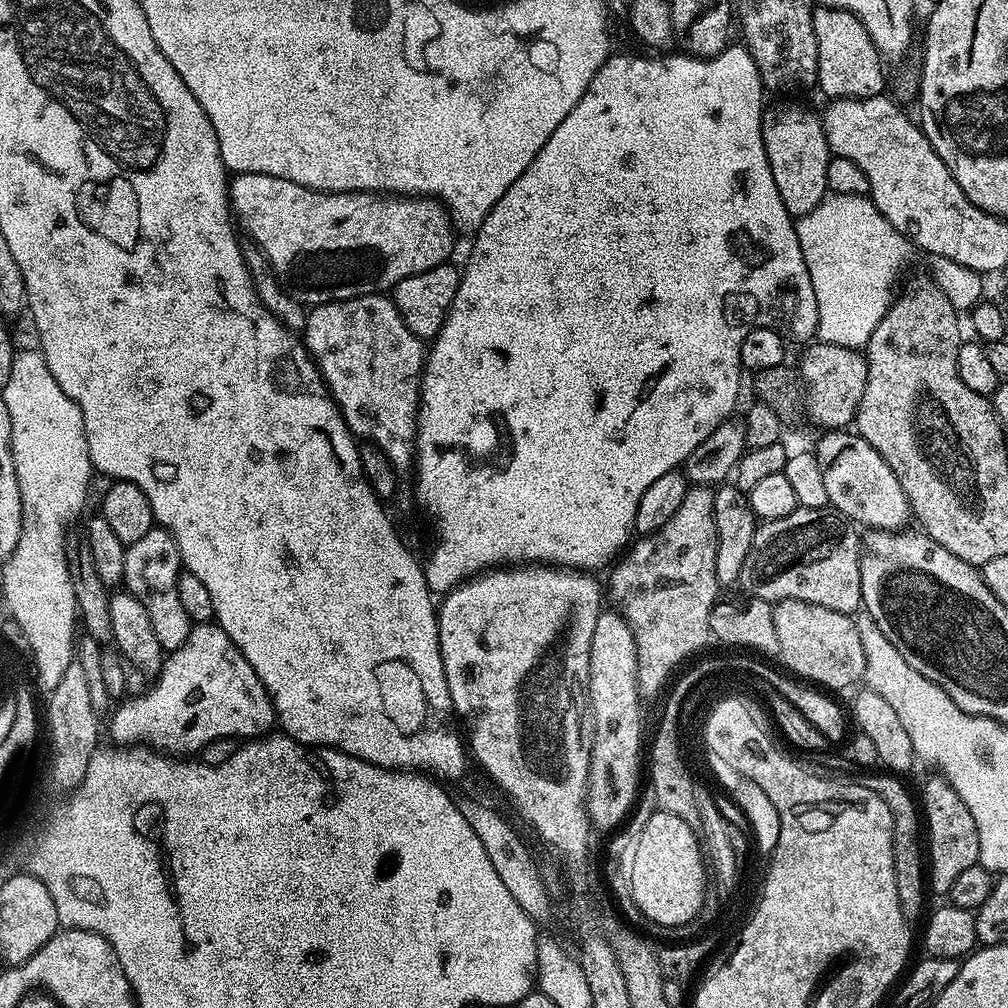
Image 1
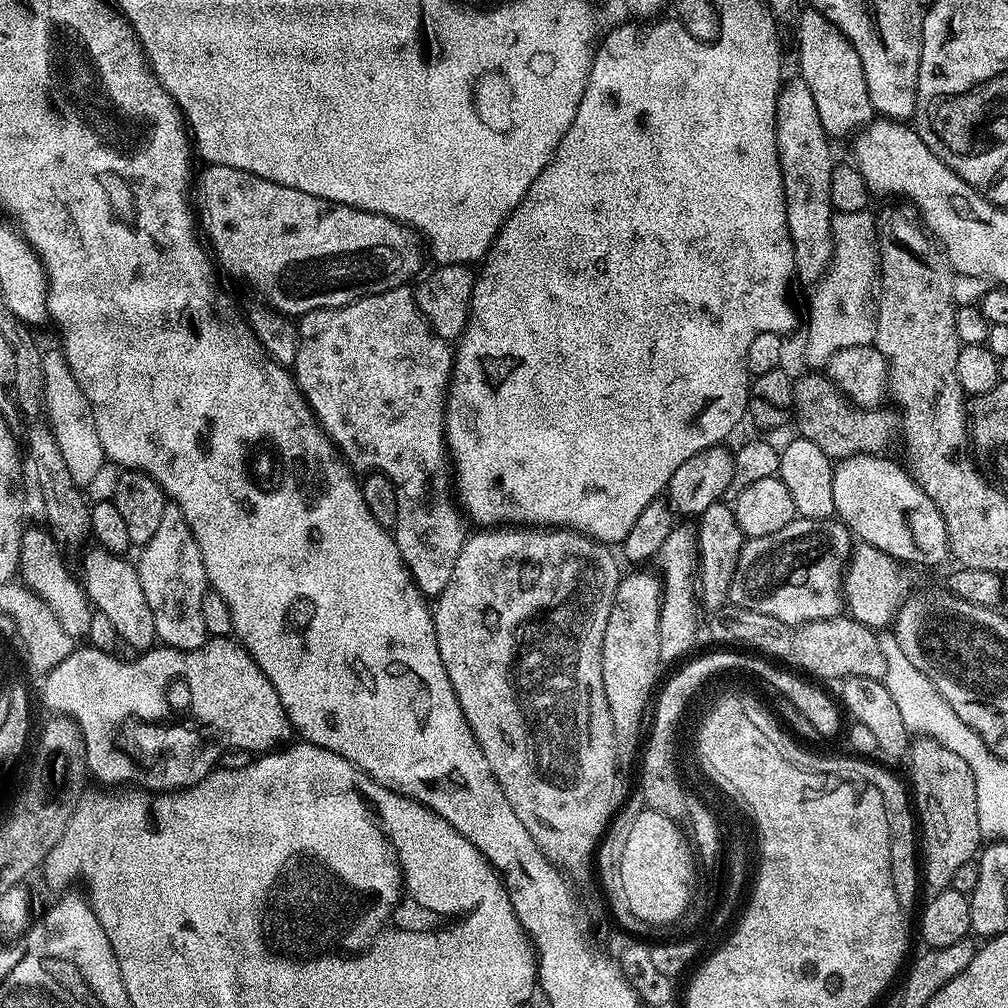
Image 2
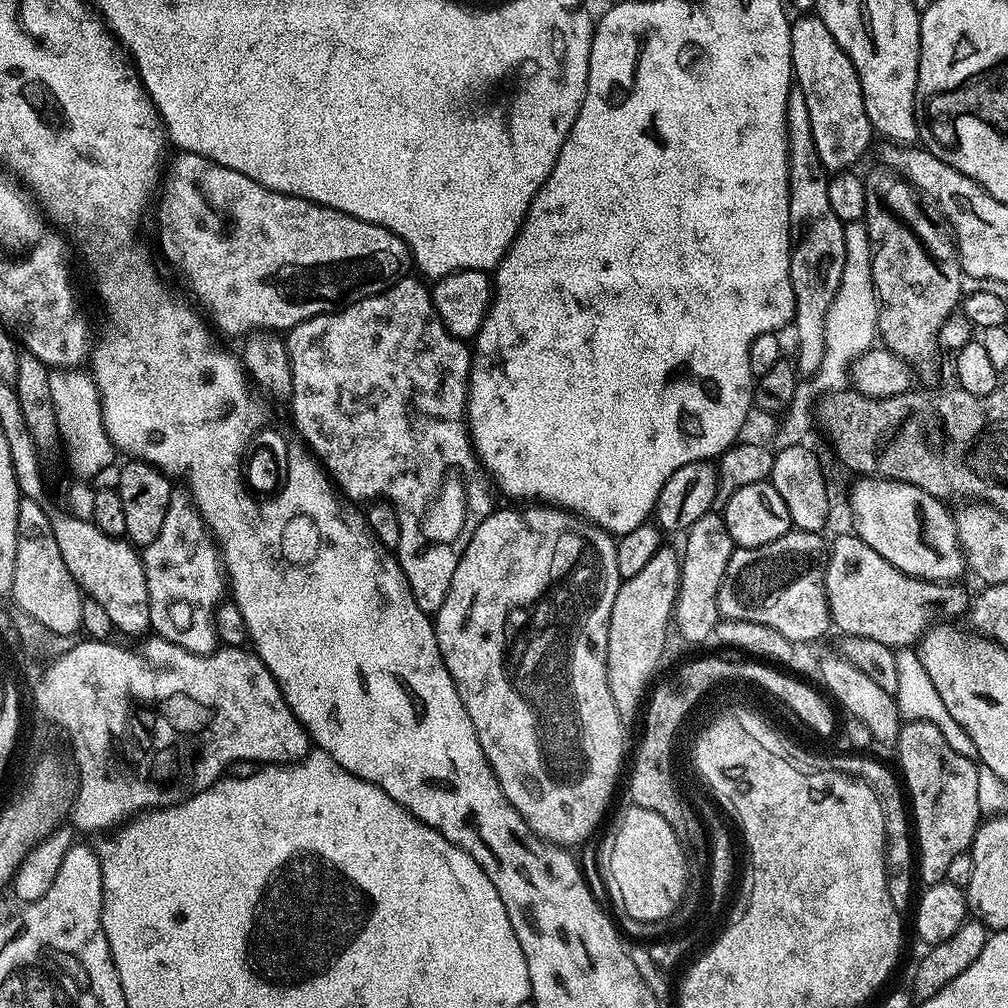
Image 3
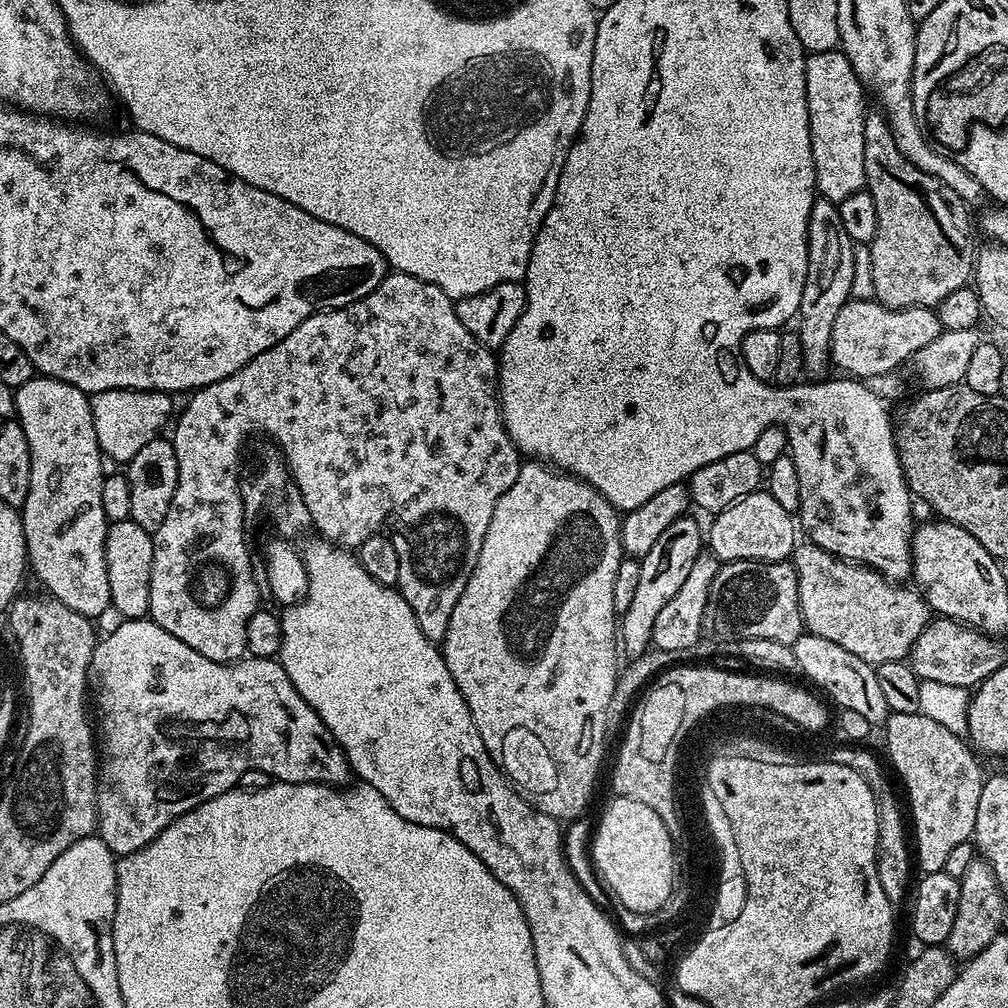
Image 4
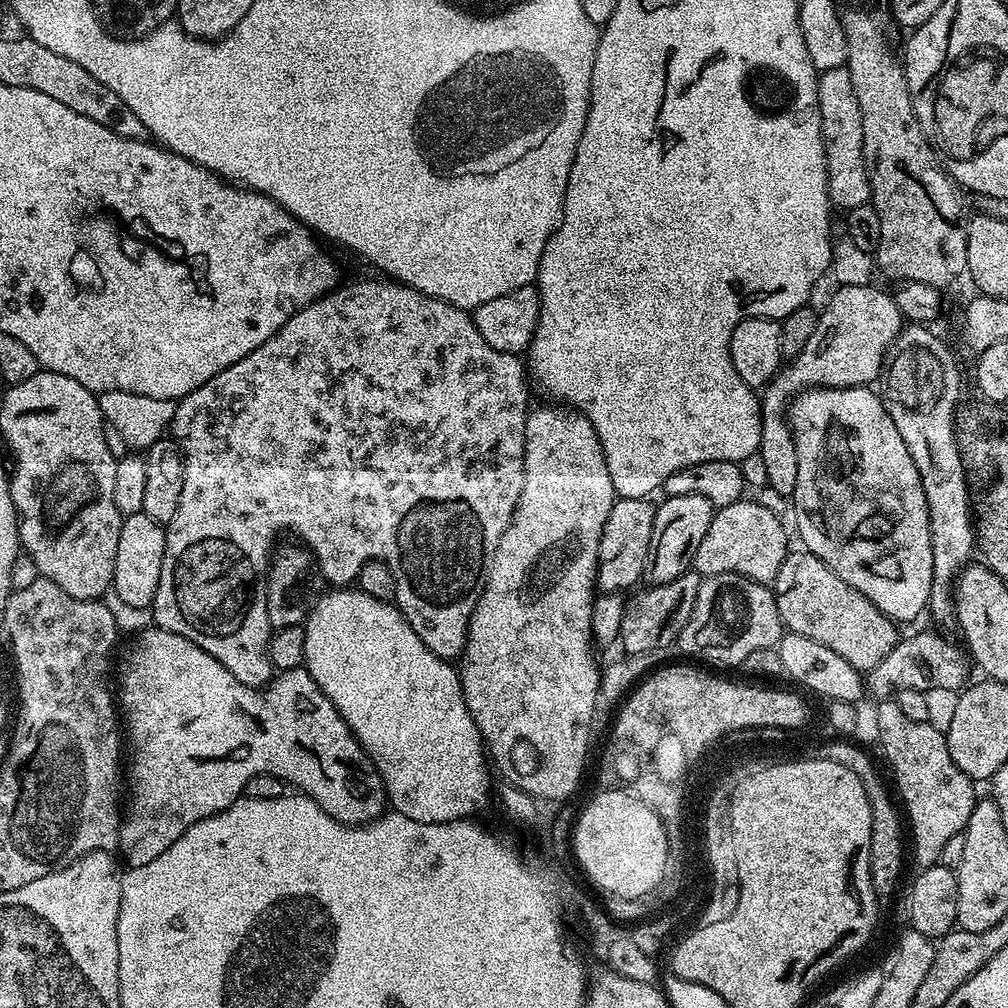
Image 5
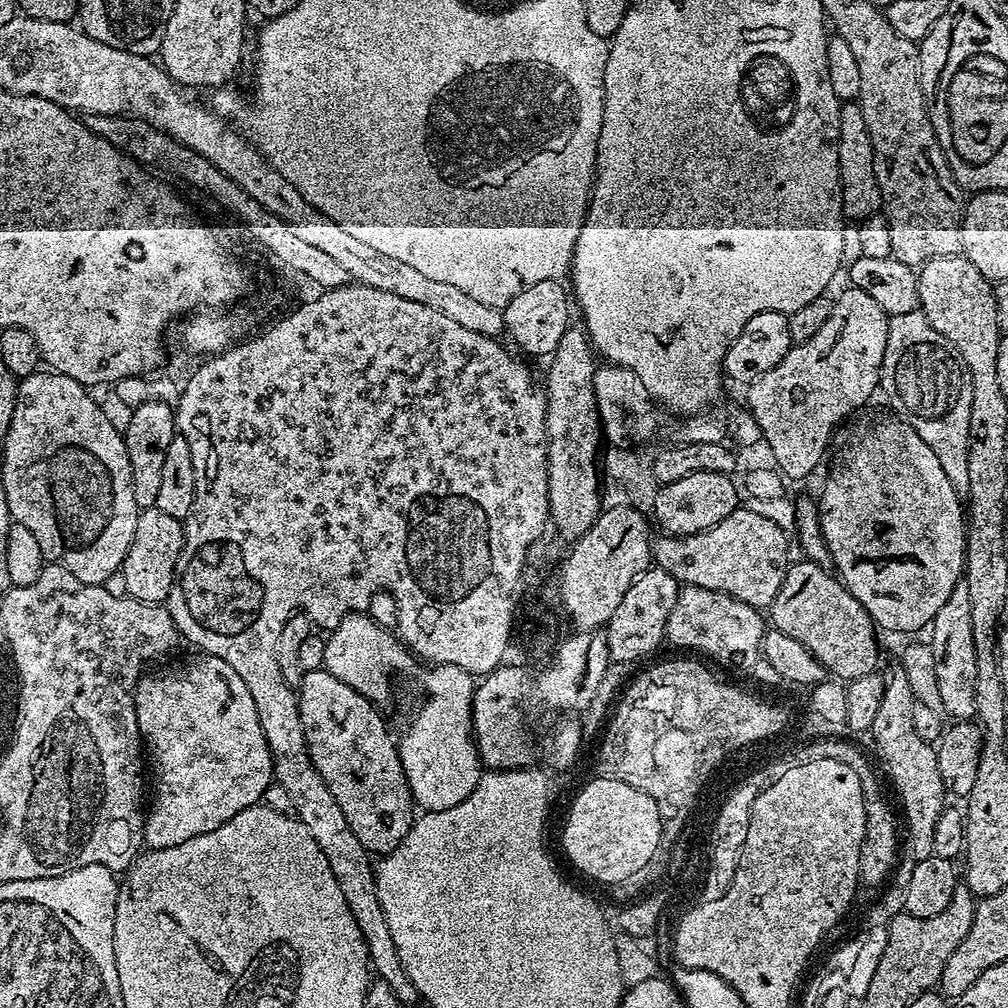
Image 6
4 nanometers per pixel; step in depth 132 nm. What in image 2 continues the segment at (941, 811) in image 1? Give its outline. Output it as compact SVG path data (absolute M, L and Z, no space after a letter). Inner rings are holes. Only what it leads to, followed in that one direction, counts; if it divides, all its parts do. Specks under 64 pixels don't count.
M927 738L911 741L906 763L912 767L910 788L914 793L918 832L922 837L923 883L927 887L929 884L932 890L951 888L954 873L961 866L973 863L982 848L974 774L970 774L970 766L958 758L954 750L946 750L946 746Z

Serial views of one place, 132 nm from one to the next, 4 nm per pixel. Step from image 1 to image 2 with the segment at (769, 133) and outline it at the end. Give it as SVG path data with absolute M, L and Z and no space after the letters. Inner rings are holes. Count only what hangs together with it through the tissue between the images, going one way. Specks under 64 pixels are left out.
M798 74L781 85L775 104L775 142L782 170L787 226L794 246L797 279L815 283L832 259L832 217L830 174L835 164L830 138L822 128L814 96Z

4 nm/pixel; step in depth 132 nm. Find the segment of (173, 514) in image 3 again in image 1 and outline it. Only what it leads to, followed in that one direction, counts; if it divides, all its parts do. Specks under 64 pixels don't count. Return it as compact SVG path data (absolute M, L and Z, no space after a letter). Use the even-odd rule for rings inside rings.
M154 526L138 542L127 545L126 566L124 567L123 587L142 606L146 606L146 614L150 614L150 626L154 634L158 634L158 642L165 653L173 652L186 638L192 629L193 620L182 610L182 598L178 598L177 580L182 571L180 551L174 538L165 528Z

